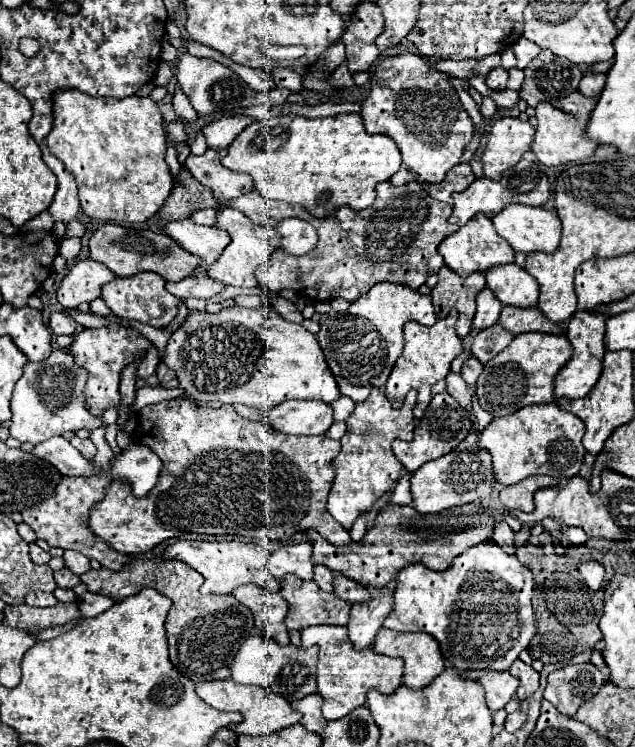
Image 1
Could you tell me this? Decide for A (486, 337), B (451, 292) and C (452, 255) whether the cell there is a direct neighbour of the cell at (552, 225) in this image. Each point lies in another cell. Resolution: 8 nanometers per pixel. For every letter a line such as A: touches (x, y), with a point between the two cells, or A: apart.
A: apart
B: apart
C: touches (501, 236)

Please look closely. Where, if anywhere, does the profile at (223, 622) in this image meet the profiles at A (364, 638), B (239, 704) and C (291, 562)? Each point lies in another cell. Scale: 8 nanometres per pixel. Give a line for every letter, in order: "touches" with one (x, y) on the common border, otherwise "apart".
A: apart
B: touches (212, 679)
C: apart

